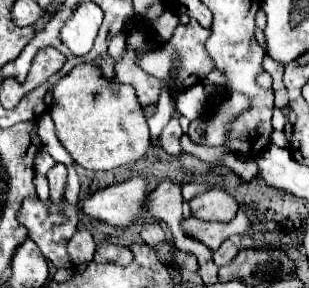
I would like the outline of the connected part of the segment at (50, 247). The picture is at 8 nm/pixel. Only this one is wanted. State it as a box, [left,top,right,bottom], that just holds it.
[18,198,78,268]

